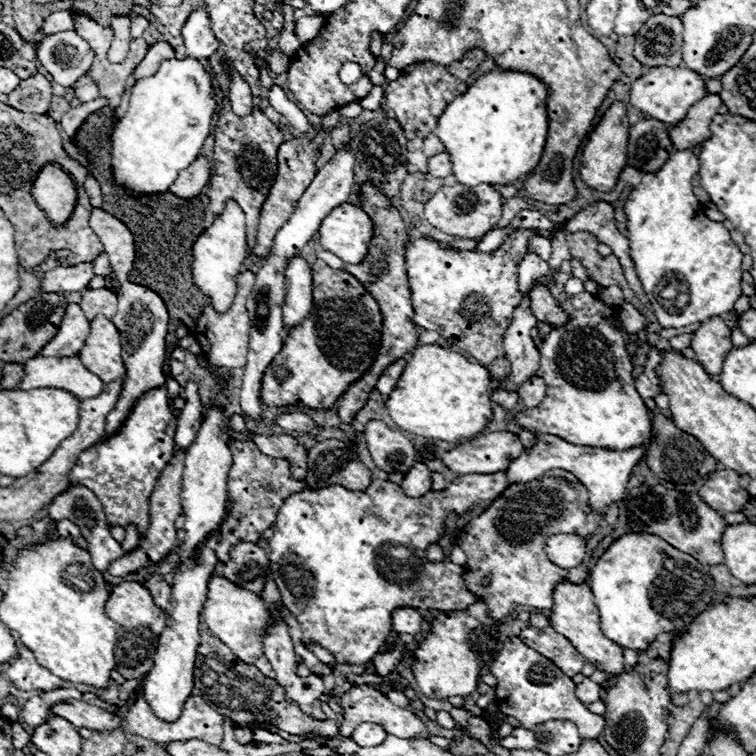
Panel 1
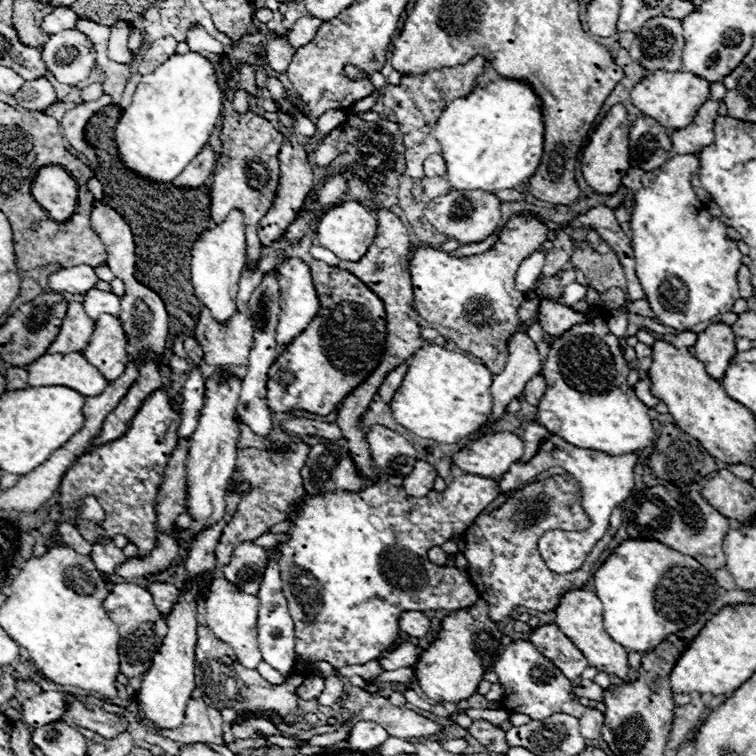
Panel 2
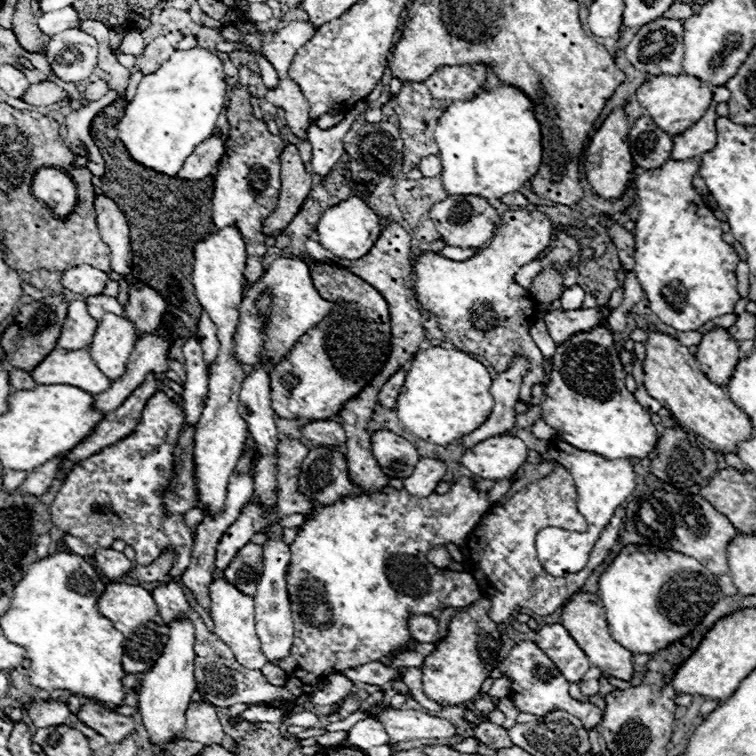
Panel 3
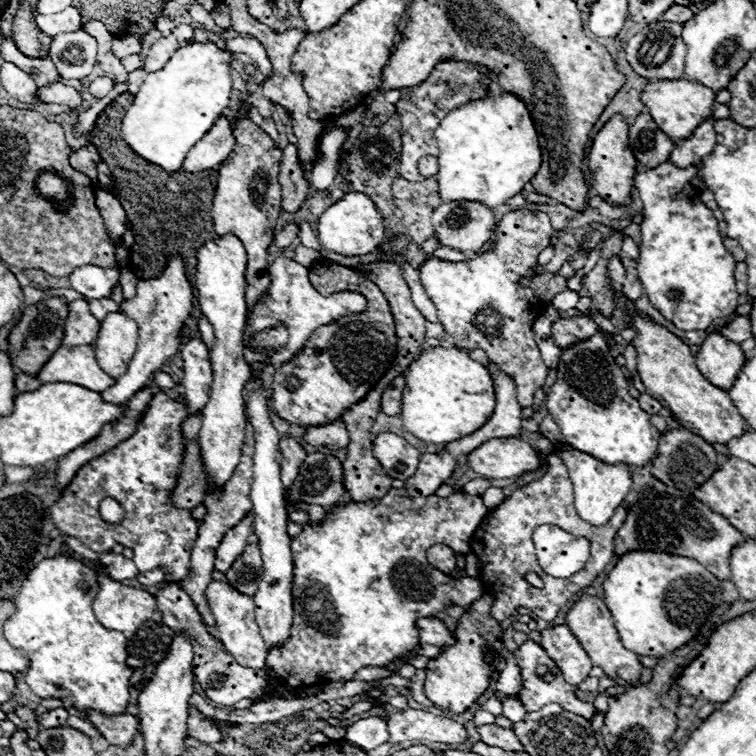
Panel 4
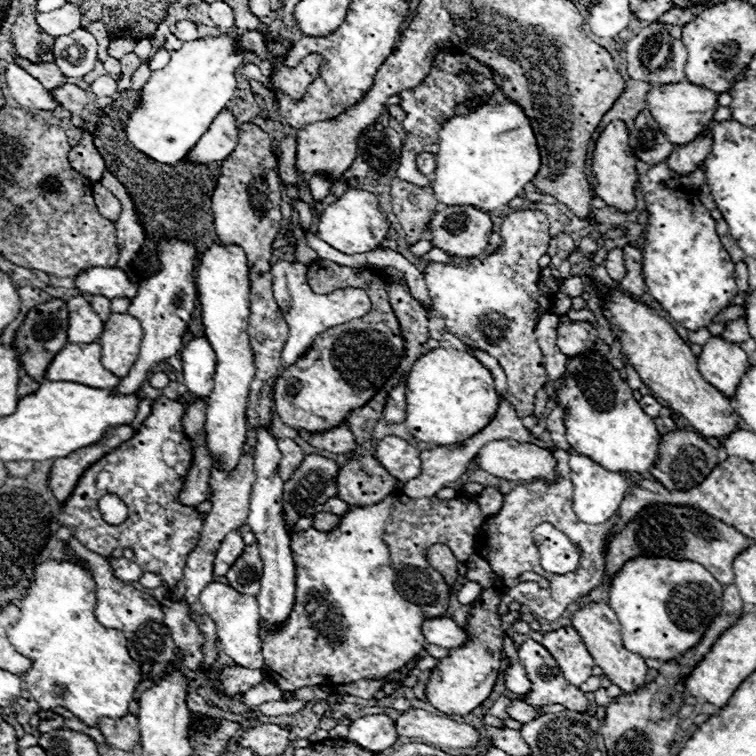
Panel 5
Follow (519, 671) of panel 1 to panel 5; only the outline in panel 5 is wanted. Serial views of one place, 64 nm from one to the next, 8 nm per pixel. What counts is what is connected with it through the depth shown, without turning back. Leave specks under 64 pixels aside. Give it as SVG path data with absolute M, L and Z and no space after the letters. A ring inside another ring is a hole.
M528 638L520 648L518 648L518 660L520 664L524 664L526 668L526 674L532 682L532 692L526 694L526 702L532 704L532 706L550 706L550 704L562 704L566 706L568 710L574 710L574 712L586 712L588 708L588 700L584 696L584 692L580 688L576 688L574 684L568 684L568 680L562 676L554 656L542 646L538 644L536 640Z

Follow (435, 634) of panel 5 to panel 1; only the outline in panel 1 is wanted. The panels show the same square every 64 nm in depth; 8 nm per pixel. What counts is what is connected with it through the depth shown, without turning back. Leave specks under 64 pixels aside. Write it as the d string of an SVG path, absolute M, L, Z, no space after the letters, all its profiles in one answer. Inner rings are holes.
M400 608L392 616L392 628L398 634L418 634L422 632L424 618L414 608Z

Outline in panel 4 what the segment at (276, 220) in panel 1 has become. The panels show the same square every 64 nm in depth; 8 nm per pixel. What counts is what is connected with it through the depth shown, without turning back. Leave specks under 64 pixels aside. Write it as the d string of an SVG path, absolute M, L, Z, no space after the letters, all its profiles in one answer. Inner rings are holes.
M288 144L282 150L280 162L280 186L282 186L282 208L290 214L298 212L306 194L310 190L310 182L304 178L304 170L298 160L298 150L294 144Z

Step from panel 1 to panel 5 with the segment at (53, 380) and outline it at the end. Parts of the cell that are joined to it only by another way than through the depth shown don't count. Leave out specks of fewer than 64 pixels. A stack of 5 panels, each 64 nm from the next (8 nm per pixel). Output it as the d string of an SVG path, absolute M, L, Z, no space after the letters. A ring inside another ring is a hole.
M66 344L50 362L46 380L78 382L92 388L116 388L120 378L108 372L100 362L100 344Z

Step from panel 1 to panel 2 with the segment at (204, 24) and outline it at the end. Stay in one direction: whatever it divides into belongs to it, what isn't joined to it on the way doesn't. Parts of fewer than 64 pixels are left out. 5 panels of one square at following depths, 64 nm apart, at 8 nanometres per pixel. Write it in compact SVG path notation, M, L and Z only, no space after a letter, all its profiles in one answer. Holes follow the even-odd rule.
M196 26L196 28L190 28L188 32L188 38L186 38L190 50L194 52L200 52L200 54L206 54L206 52L214 52L214 54L222 54L224 52L224 46L214 40L202 26Z

